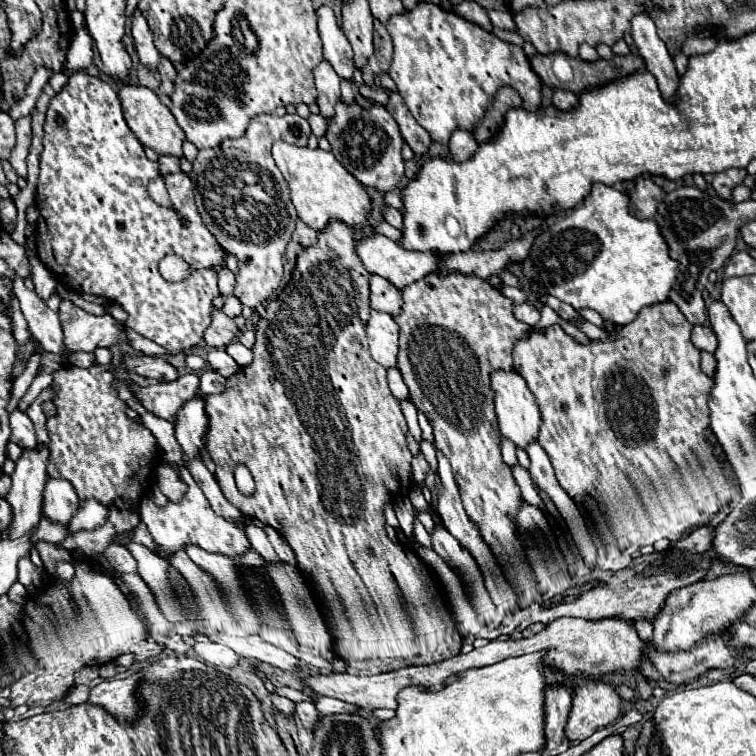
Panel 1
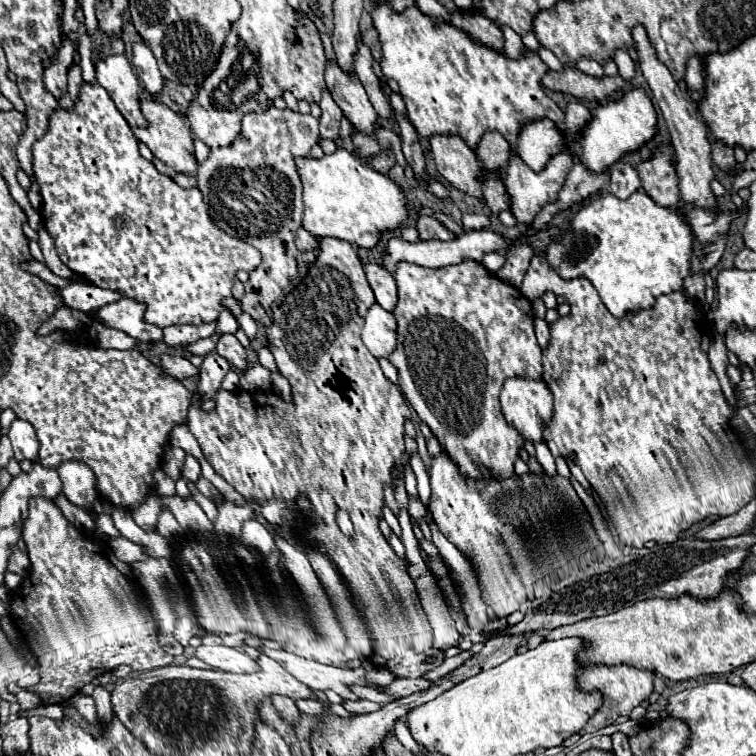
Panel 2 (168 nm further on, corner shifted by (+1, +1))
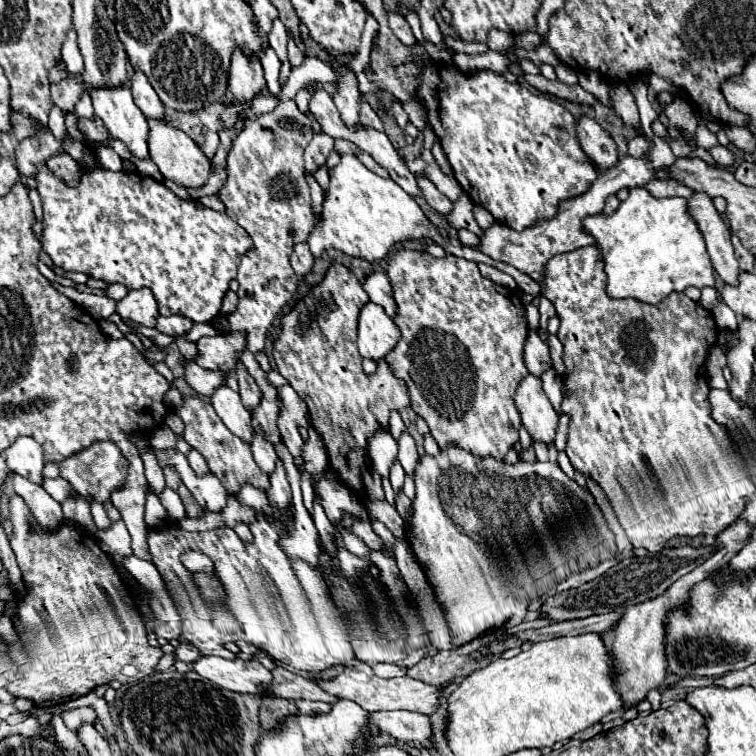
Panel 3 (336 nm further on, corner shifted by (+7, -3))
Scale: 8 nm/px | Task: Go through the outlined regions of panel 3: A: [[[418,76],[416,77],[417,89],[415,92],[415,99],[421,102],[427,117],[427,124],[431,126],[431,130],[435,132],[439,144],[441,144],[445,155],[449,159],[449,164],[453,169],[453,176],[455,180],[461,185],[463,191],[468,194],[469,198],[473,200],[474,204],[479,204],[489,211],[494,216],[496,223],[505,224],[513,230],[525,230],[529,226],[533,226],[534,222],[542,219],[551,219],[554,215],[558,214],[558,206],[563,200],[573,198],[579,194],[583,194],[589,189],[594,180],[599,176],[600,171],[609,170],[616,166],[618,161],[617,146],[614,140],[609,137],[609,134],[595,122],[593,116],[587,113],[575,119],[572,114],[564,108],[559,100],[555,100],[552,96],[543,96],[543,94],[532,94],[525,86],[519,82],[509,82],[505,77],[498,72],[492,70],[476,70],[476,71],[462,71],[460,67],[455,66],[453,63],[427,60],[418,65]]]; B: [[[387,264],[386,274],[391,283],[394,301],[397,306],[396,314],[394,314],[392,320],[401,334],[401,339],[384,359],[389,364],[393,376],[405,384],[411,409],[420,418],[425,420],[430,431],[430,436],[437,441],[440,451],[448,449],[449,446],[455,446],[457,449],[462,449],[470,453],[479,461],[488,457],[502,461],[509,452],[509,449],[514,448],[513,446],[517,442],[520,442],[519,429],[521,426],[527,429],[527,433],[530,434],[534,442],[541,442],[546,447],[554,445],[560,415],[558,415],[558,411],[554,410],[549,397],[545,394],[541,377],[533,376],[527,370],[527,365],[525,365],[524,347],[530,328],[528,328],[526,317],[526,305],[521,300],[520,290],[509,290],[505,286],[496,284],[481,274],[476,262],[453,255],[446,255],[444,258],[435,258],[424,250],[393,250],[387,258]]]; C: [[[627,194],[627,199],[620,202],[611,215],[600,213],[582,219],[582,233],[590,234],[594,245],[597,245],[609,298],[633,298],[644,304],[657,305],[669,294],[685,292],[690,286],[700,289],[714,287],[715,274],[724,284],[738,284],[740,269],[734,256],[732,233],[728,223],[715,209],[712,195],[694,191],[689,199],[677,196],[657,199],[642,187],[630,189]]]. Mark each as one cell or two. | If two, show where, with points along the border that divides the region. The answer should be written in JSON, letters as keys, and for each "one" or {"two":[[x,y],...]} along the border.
{"A":{"two":[[576,119],[575,133],[577,141],[590,163],[599,171]]},"B":{"two":[[529,372],[517,385],[513,395],[514,406],[522,425]]},"C":{"two":[[687,199],[687,213],[696,224],[704,239],[706,252],[715,273]]}}

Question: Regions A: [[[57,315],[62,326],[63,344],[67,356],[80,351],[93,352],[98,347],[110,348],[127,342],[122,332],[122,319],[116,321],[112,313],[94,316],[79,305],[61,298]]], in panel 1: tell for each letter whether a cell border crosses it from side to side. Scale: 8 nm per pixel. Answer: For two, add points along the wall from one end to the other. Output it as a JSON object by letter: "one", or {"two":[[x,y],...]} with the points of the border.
{"A":"one"}

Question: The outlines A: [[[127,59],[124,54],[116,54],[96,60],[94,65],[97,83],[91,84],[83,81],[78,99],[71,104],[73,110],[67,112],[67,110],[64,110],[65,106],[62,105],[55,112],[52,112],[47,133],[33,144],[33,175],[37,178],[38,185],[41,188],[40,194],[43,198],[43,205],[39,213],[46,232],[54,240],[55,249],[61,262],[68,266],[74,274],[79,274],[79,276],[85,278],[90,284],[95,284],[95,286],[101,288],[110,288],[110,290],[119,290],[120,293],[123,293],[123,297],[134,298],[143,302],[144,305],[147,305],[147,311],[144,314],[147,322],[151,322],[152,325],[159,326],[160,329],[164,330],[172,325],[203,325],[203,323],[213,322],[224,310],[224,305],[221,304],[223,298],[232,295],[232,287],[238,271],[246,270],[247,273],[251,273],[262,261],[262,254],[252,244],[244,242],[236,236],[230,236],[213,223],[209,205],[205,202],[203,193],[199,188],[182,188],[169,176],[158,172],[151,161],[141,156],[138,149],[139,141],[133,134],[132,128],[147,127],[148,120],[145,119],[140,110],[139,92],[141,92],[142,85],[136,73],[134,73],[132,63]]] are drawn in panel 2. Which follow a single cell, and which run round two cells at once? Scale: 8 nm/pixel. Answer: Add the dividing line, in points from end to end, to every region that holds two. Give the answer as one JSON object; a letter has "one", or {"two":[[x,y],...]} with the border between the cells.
{"A":{"two":[[97,83],[105,90],[116,109],[131,128]]}}

